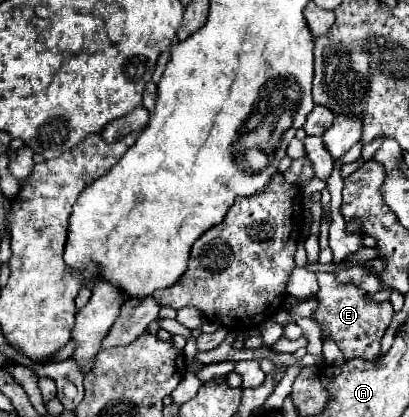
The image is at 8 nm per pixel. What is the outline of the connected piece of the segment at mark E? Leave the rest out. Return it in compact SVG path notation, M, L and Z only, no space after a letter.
M318 272L316 275L319 291L315 295L317 309L313 311L313 319L321 327L321 337L333 339L347 361L357 359L357 357L365 361L375 361L375 357L379 355L381 337L393 317L393 305L389 301L373 303L367 291L363 291L355 283L339 283L335 279L335 273Z

